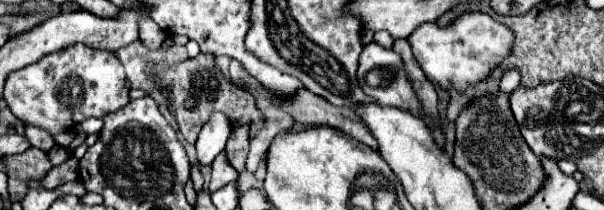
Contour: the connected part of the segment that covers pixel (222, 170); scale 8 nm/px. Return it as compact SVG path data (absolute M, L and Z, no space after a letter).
M219 155L219 157L213 161L213 175L211 175L208 187L209 192L213 193L220 189L222 185L227 185L232 175L235 174L238 174L238 172L229 165L227 157L225 157L225 155Z

